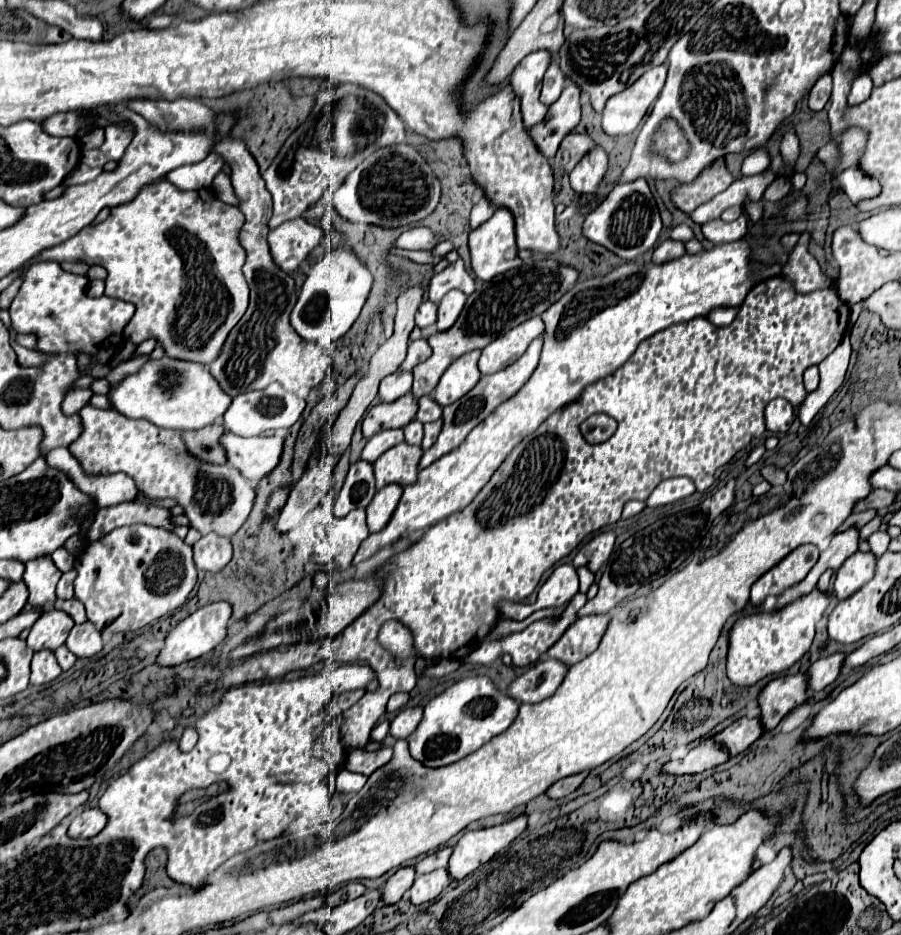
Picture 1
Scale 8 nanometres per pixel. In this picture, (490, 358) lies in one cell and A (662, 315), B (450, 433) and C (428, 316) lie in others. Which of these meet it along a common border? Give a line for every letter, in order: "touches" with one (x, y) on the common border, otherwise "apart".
A: touches (544, 324)
B: touches (517, 359)
C: apart

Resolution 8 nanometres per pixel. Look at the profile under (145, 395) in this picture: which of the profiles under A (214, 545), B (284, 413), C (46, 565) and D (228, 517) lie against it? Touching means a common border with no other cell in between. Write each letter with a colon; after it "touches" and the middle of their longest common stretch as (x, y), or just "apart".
A: apart
B: touches (226, 410)
C: apart
D: touches (147, 420)

